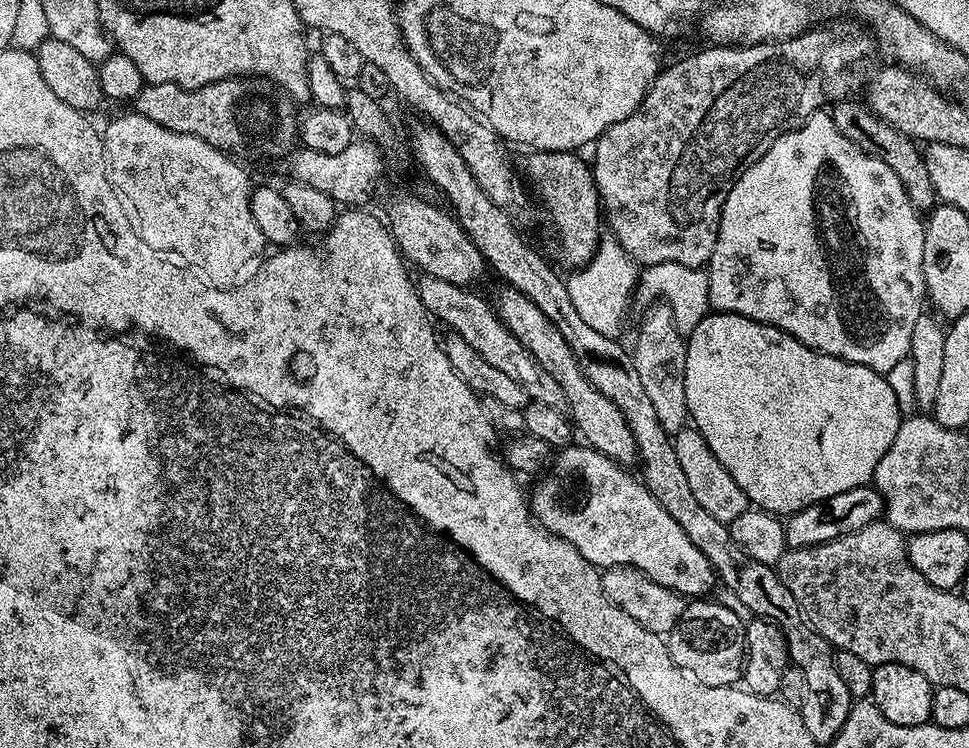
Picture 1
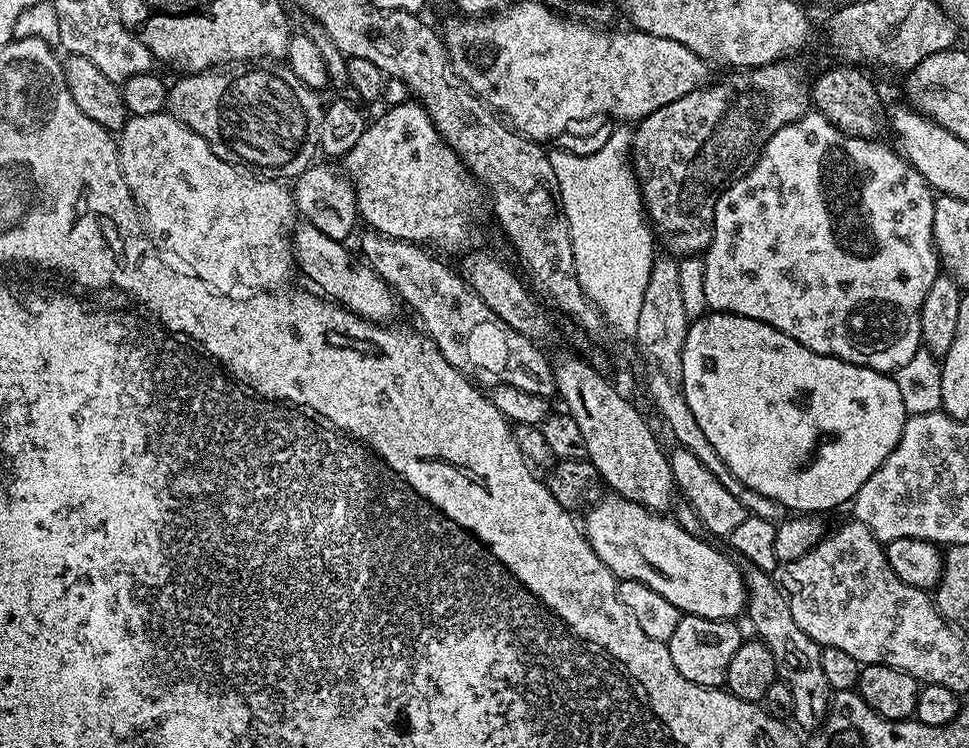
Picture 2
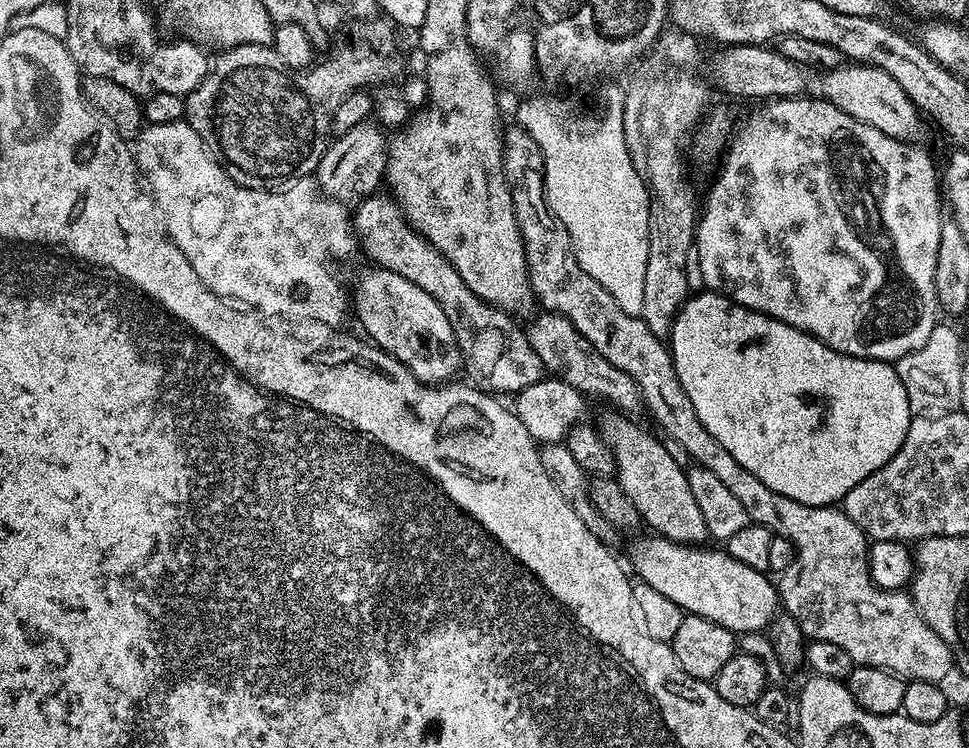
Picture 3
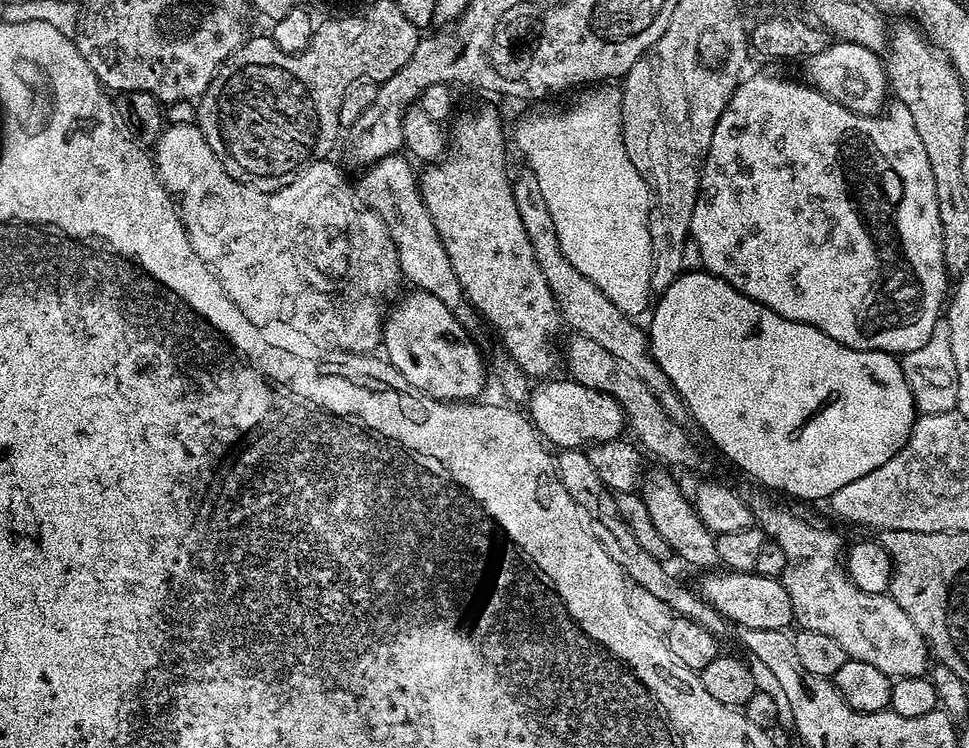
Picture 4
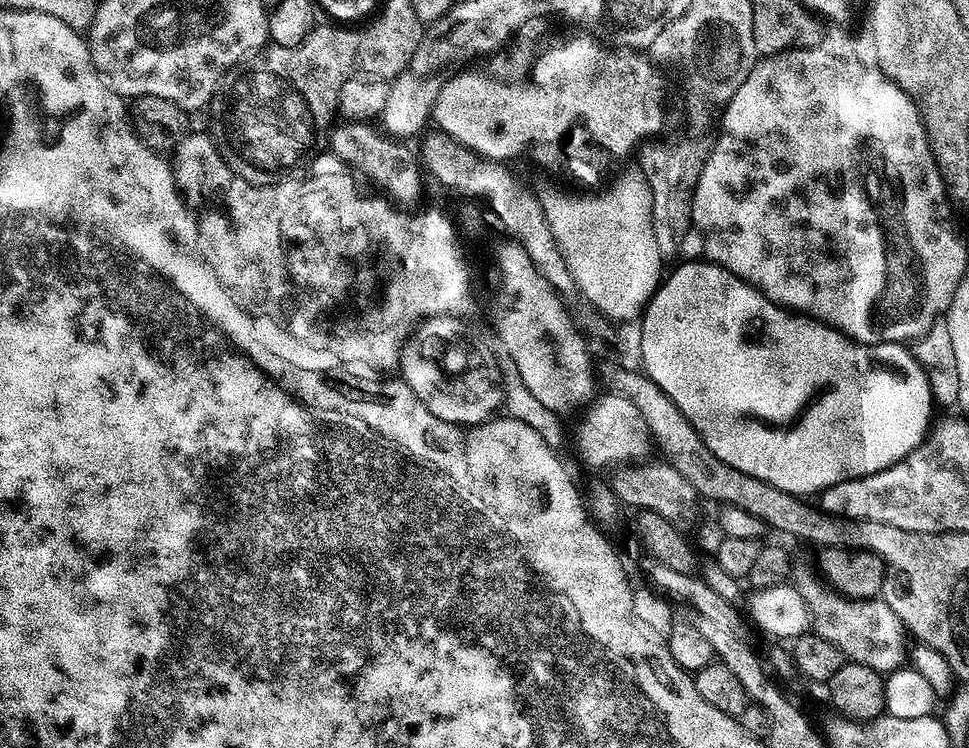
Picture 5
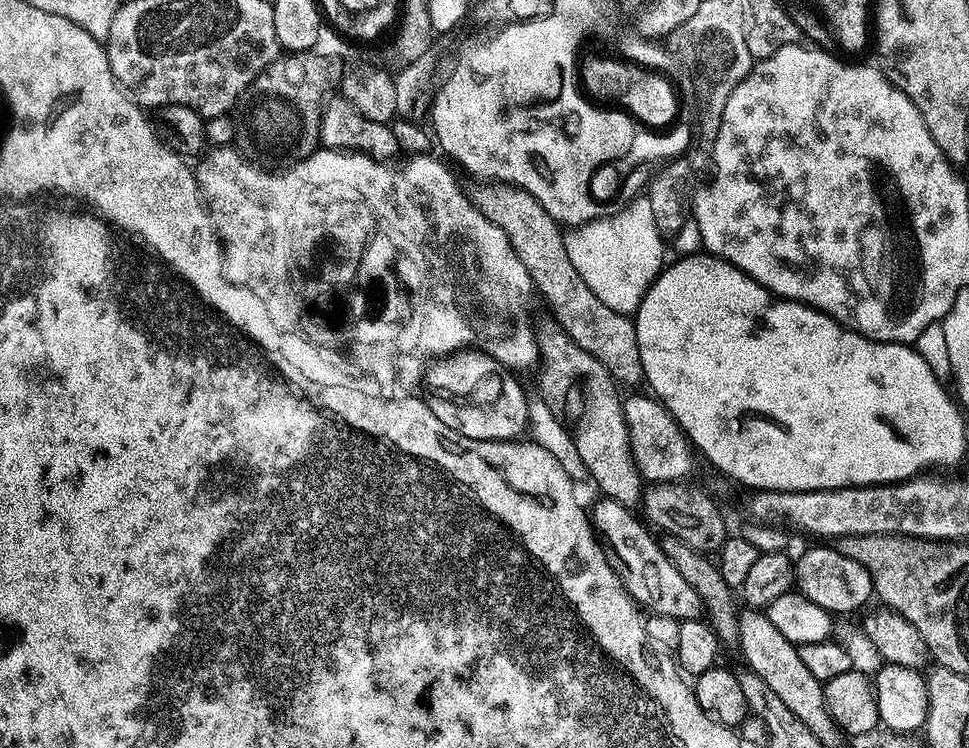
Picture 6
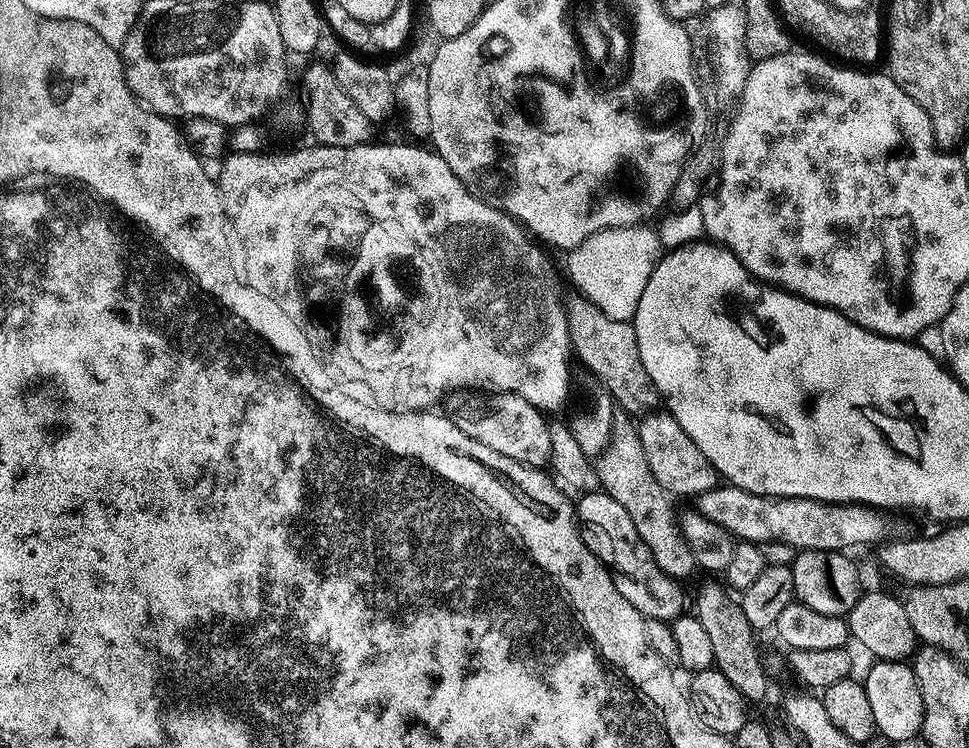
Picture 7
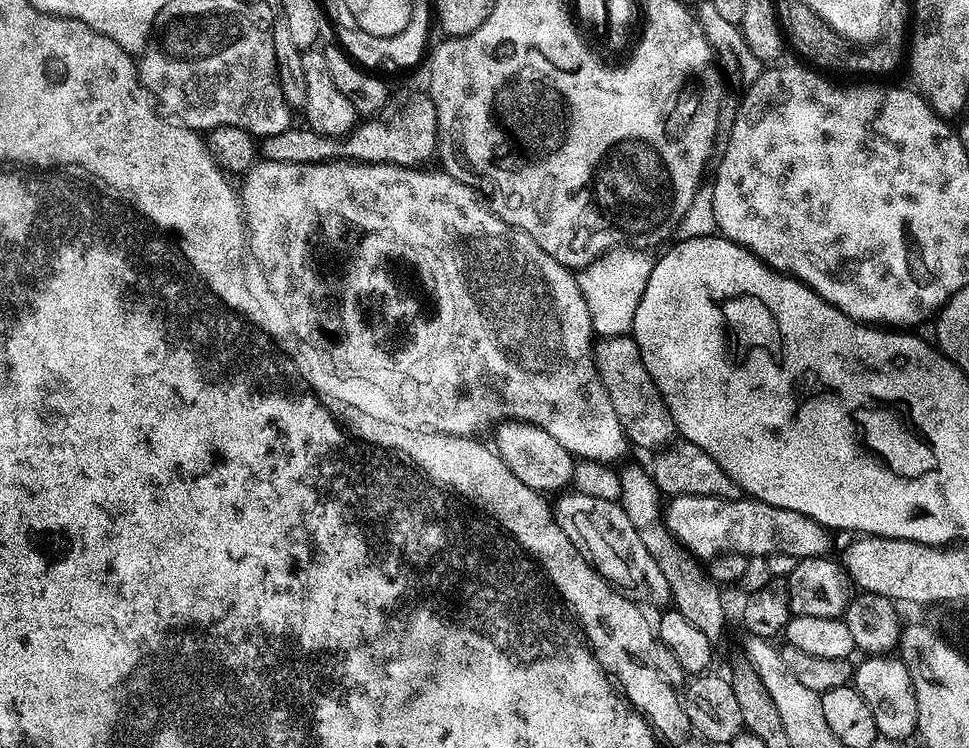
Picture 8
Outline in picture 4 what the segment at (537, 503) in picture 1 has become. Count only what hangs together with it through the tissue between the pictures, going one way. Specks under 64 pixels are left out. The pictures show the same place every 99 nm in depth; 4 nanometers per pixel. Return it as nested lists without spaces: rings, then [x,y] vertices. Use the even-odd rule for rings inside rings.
[[[712,570],[701,575],[699,595],[711,608],[721,613],[725,620],[742,628],[787,629],[794,617],[790,598],[783,583],[771,576],[760,576],[757,572],[729,572]]]

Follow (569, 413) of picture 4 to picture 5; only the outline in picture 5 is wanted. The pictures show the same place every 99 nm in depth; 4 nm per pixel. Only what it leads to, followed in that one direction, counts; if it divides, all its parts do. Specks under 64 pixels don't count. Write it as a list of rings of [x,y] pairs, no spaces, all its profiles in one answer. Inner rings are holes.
[[[604,394],[587,409],[587,412],[586,424],[580,436],[580,456],[590,467],[604,468],[607,464],[620,466],[625,462],[635,466],[651,457],[648,455],[654,451],[652,431],[646,424],[646,418],[642,416],[642,410],[638,410],[638,406],[630,402],[630,398]]]

